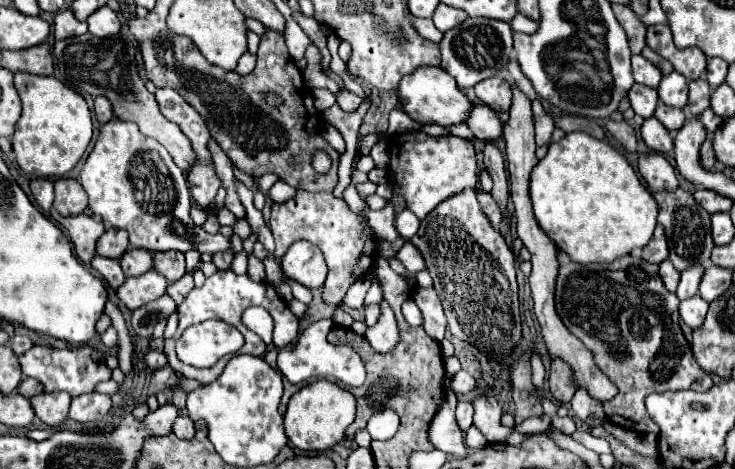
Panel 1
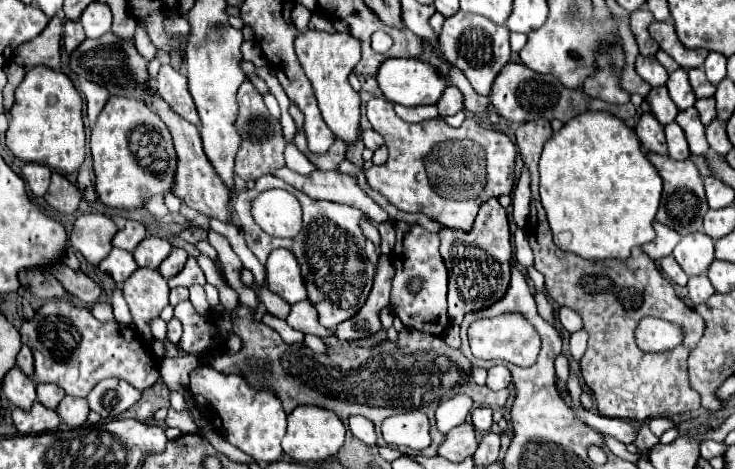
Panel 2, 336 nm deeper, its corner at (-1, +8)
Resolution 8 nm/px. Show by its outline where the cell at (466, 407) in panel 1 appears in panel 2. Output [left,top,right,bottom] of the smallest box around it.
[471,407,493,433]

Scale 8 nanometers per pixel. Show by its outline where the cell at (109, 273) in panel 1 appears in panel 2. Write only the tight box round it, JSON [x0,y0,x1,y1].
[99,249,137,283]

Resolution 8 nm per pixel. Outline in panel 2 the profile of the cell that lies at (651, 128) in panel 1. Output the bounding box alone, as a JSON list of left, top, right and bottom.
[665,123,691,161]

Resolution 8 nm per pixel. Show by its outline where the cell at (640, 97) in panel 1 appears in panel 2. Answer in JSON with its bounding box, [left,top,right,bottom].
[647,87,679,125]

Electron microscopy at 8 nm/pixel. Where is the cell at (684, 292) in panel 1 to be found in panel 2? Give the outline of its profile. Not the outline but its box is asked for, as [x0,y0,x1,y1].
[673,231,715,277]

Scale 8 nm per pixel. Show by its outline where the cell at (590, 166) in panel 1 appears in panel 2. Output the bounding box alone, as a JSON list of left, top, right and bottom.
[539,111,663,259]

